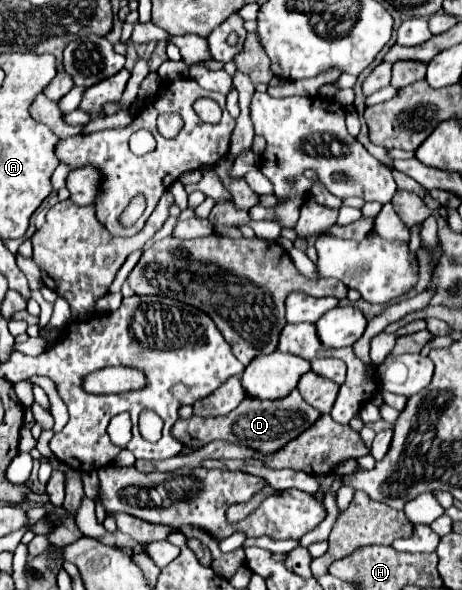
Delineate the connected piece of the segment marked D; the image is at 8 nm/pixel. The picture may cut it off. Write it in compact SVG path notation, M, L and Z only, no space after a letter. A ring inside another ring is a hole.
M294 390L286 398L280 400L258 400L258 398L244 398L238 408L234 408L226 416L218 418L198 418L192 416L188 420L178 420L172 426L172 436L182 442L184 446L204 446L212 440L226 440L232 444L246 446L260 454L274 454L280 448L286 446L286 442L292 442L298 438L304 430L308 430L316 420L320 418L320 412L312 408L308 402L302 400L300 392ZM188 424L188 428L186 428Z

